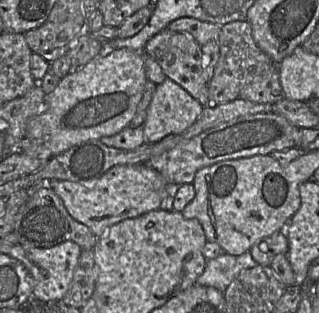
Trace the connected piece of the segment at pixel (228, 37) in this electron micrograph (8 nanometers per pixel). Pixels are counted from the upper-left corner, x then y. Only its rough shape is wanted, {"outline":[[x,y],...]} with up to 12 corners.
{"outline":[[247,20],[223,25],[209,105],[240,98],[278,66]]}

